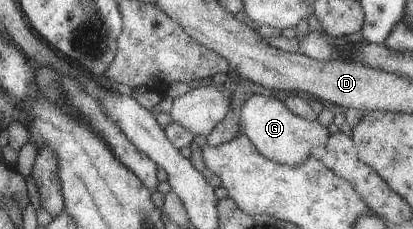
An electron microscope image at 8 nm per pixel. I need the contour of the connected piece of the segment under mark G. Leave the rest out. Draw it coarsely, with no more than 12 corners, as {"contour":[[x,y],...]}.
{"contour":[[249,94],[242,133],[266,159],[304,163],[331,133],[283,100]]}

